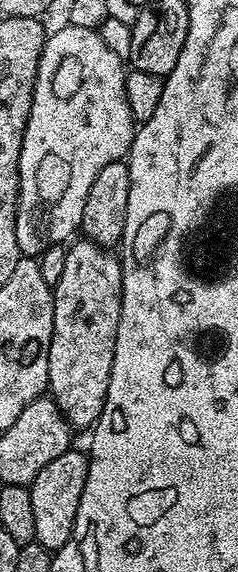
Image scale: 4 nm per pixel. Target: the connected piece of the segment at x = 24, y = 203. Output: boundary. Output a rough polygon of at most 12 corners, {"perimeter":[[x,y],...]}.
{"perimeter":[[93,28],[47,35],[18,167],[16,242],[82,227],[129,157],[123,60]]}

